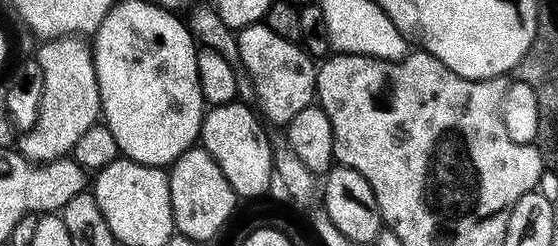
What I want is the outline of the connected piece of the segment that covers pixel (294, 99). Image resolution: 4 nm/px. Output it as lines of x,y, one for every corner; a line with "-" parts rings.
265,23
248,25
239,30
237,37
240,37
236,41
236,49
240,52
238,61
245,65
253,80
254,101
256,105
260,104
263,120
273,121
272,125
276,127
287,127
298,111
313,104
317,70
313,58
299,44
287,41

